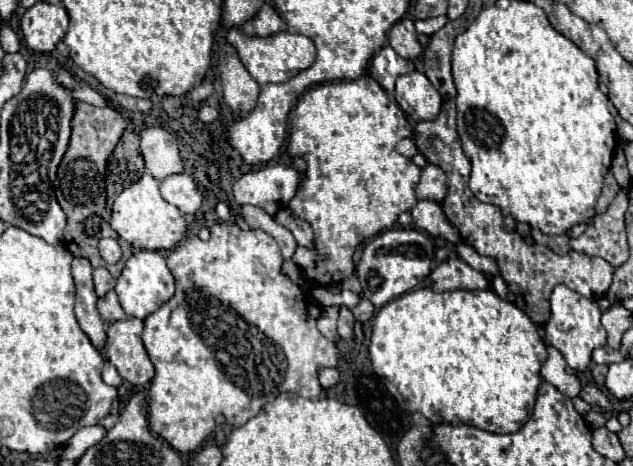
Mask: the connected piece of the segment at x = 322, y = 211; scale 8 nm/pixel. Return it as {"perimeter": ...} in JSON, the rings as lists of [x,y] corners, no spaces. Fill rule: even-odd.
{"perimeter":[[[370,75],[354,81],[322,83],[302,93],[298,105],[290,115],[288,155],[302,157],[308,163],[308,169],[298,187],[298,193],[290,199],[288,207],[298,217],[306,219],[316,233],[316,251],[298,247],[292,257],[308,281],[316,285],[330,285],[350,277],[354,273],[354,249],[364,239],[390,229],[402,213],[414,209],[414,205],[418,203],[414,189],[420,179],[420,167],[416,167],[408,157],[402,157],[396,151],[398,141],[404,137],[412,137],[406,113],[402,113],[402,109]]]}

